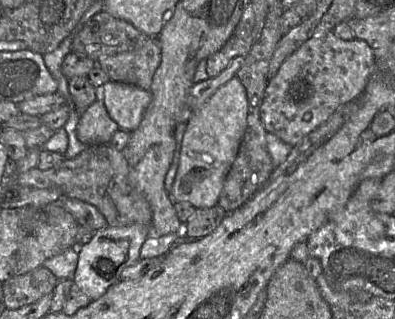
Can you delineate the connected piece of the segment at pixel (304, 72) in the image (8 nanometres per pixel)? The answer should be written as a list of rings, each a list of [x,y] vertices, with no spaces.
[[[334,31],[308,39],[268,80],[261,105],[264,129],[294,147],[339,107],[359,99],[377,70],[373,49],[364,40],[343,40]]]

